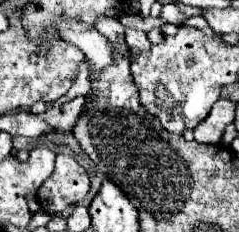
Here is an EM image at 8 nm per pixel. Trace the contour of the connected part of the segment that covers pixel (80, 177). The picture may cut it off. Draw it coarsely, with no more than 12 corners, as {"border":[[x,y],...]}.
{"border":[[56,155],[54,173],[40,185],[38,201],[62,213],[90,191],[84,167]]}

